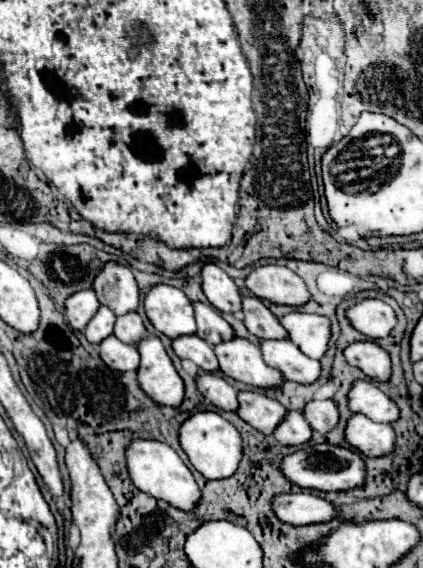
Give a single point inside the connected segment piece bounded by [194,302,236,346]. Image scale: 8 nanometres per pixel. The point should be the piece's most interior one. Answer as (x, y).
(213, 328)

